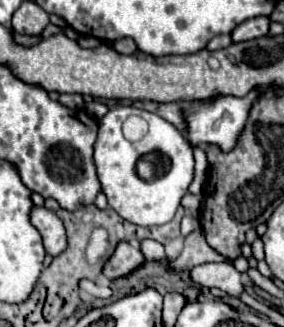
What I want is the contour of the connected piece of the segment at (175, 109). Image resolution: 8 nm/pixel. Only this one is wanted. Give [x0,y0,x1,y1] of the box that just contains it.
[157,103,187,131]

